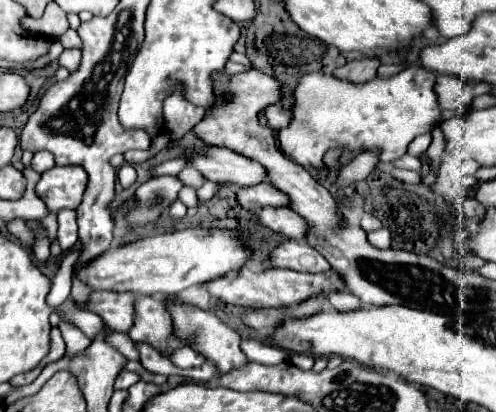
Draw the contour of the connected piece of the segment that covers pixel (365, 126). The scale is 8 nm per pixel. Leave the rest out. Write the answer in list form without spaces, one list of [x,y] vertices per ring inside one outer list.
[[[408,67],[390,79],[376,77],[364,85],[354,85],[348,81],[340,81],[332,75],[322,73],[306,73],[300,79],[300,85],[294,91],[294,107],[292,107],[292,121],[288,127],[278,131],[278,141],[282,139],[282,151],[302,167],[310,167],[313,171],[321,170],[325,165],[322,155],[332,147],[344,147],[348,151],[368,151],[380,149],[380,161],[392,163],[400,159],[410,141],[432,129],[434,121],[440,117],[440,105],[434,93],[436,75],[432,71],[424,71],[420,67]]]

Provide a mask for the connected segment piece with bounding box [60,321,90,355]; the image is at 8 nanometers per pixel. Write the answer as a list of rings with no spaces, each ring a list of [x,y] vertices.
[[[62,321],[60,323],[60,331],[62,331],[62,337],[66,339],[66,351],[68,351],[68,355],[76,355],[76,353],[84,351],[88,347],[88,343],[90,343],[90,339],[78,327],[74,327],[70,323]]]

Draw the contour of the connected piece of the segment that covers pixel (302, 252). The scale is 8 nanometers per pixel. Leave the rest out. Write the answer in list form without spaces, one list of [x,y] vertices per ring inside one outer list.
[[[284,241],[270,253],[264,267],[280,267],[302,273],[322,273],[330,269],[330,263],[306,241]]]

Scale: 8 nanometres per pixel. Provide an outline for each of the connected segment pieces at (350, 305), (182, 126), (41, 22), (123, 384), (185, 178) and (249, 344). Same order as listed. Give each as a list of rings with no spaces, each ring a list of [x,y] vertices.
[[[338,290],[331,293],[328,298],[333,307],[341,312],[352,311],[360,308],[359,299],[355,296],[351,296],[351,293],[346,290]]]
[[[178,85],[178,91],[168,97],[163,103],[163,115],[165,119],[165,130],[172,134],[172,140],[180,140],[192,130],[203,118],[206,109],[189,103],[184,99],[182,87]]]
[[[48,3],[46,11],[40,19],[34,19],[26,16],[24,25],[30,31],[42,33],[42,35],[64,35],[68,31],[68,21],[66,21],[66,13],[56,5],[56,3]]]
[[[122,371],[116,378],[114,383],[114,390],[125,389],[127,390],[130,386],[140,380],[140,377],[135,372]]]
[[[186,167],[178,173],[178,179],[184,183],[184,185],[192,185],[192,187],[200,187],[204,183],[204,177],[194,169],[194,167]]]
[[[244,339],[240,343],[240,347],[248,361],[256,361],[256,363],[264,363],[264,365],[278,365],[288,359],[288,351],[284,351],[276,345],[258,341],[258,339]]]

